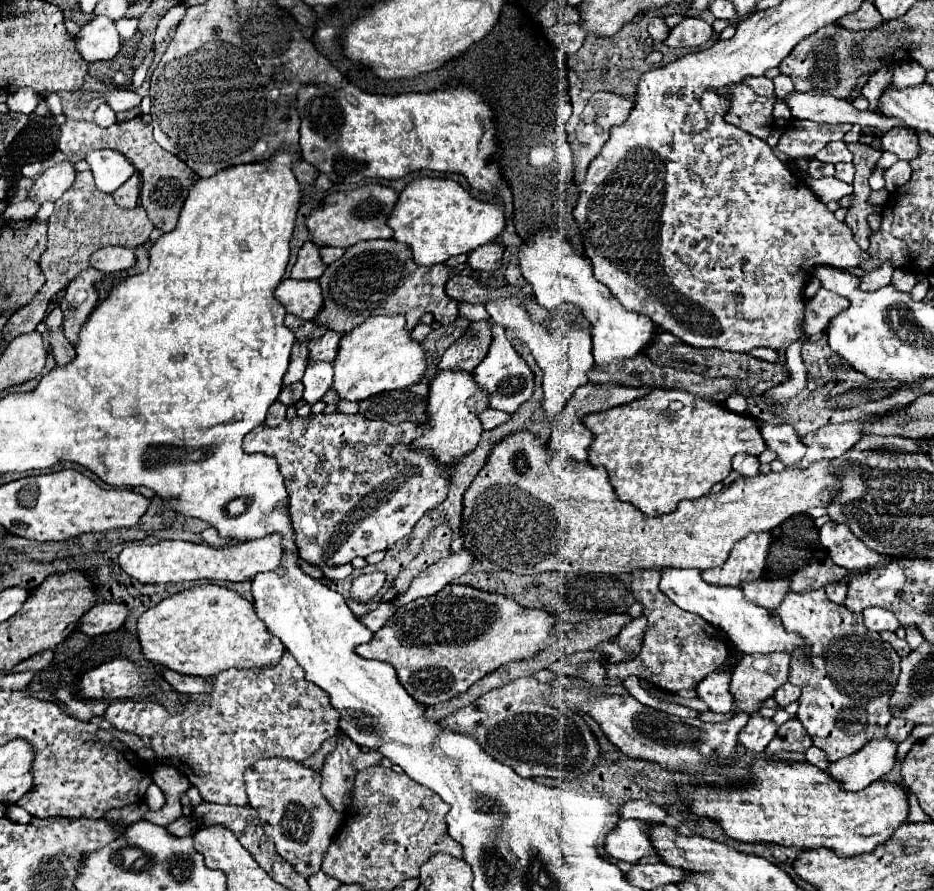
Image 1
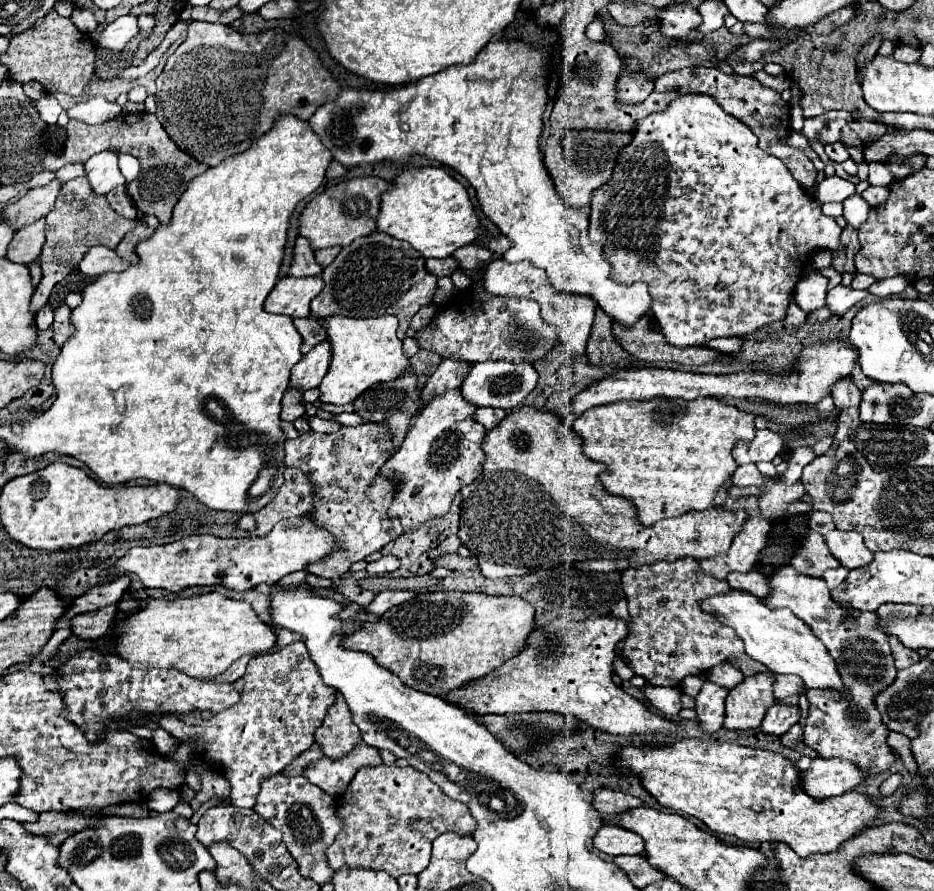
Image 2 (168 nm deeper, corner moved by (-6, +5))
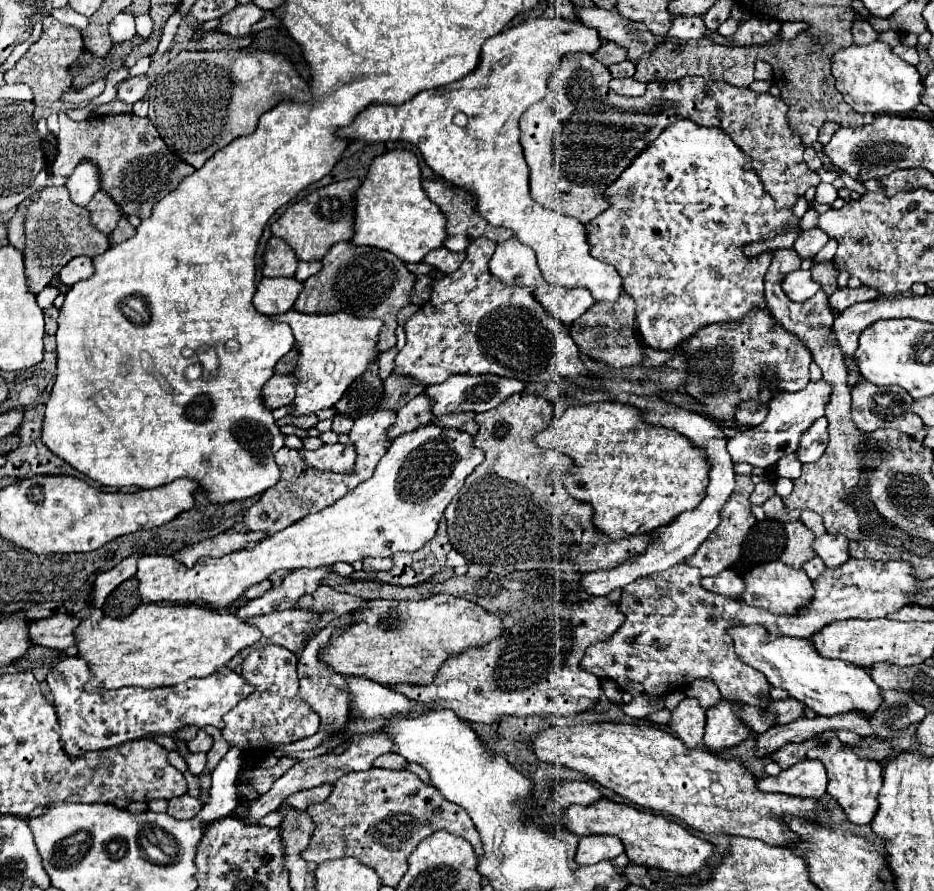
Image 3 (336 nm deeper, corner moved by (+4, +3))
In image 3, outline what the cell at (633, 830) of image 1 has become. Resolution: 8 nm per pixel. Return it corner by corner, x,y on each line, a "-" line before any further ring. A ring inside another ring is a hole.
590,835
582,837
578,841
578,851
576,851
576,863
578,865
594,865
604,859
614,859
616,855
624,853
622,841
612,835

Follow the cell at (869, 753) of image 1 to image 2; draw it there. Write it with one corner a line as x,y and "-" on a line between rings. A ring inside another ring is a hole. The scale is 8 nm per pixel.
816,757
812,767
804,771
804,789
816,799
824,799
860,787
868,775
852,761

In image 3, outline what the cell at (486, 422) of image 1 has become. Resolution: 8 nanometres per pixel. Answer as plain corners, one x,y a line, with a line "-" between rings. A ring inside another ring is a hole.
458,413
458,415
446,415
446,417
434,417
432,421
436,421
440,427
444,429
458,429
464,431
468,435
476,435
478,427
474,423
474,413

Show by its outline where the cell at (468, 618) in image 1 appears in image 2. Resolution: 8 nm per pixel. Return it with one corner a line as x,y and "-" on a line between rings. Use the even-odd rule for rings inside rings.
436,591
422,593
412,601
400,603
386,611
378,623
366,623
362,629
344,637
342,645
352,651
370,653
378,665
394,671
408,687
446,697
452,689
468,681
484,677
498,669
504,661
518,655
526,647
528,635
536,629
534,609
520,597
492,597
486,593
464,591

